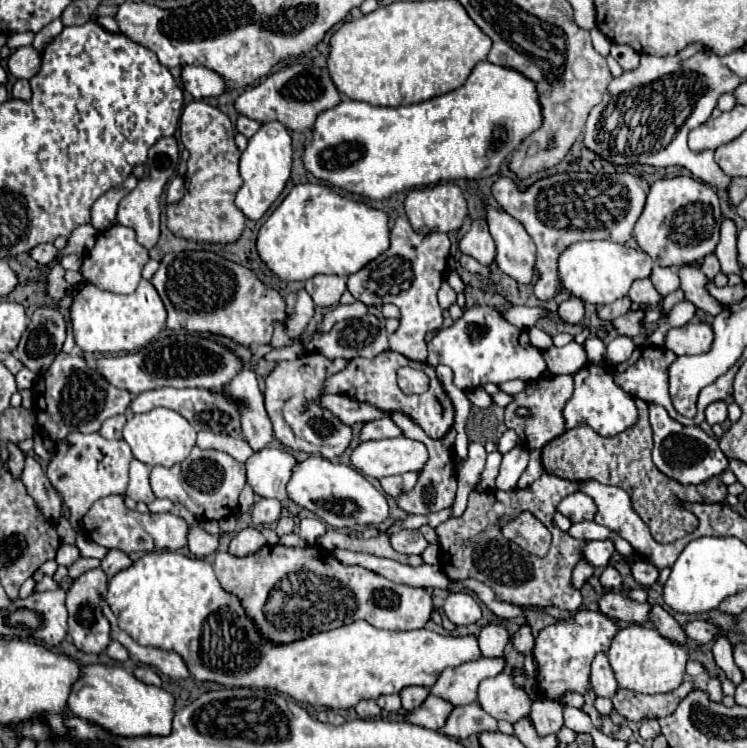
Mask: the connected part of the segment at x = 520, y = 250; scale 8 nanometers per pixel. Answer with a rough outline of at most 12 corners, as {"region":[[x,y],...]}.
{"region":[[486,207],[496,265],[532,283],[536,247],[522,223]]}

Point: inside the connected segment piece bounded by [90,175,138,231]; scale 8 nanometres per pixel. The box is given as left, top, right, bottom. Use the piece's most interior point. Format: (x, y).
(103, 213)

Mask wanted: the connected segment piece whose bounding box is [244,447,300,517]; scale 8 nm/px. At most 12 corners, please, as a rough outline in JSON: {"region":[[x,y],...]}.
{"region":[[264,447],[244,465],[256,495],[280,499],[292,517],[286,483],[296,459]]}

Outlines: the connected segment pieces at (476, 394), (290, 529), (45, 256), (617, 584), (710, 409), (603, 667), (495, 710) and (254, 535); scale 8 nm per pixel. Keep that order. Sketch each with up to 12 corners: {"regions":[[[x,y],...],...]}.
{"regions":[[[482,389],[466,391],[468,399],[476,407],[490,407],[494,401]],[[282,517],[276,523],[276,533],[294,533],[296,521],[292,517]],[[52,243],[28,251],[38,265],[48,265],[58,249]],[[612,565],[602,571],[600,585],[618,591],[622,577]],[[724,401],[710,403],[704,411],[710,425],[728,417]],[[604,653],[592,661],[596,697],[618,691],[614,671]],[[508,673],[484,679],[476,701],[494,719],[528,717],[532,699]],[[256,527],[232,537],[228,551],[236,557],[256,553],[266,545]]]}

